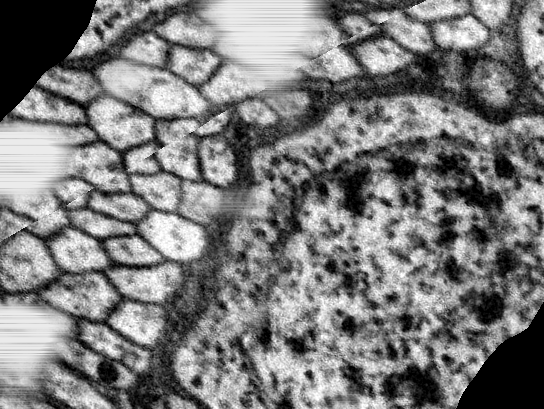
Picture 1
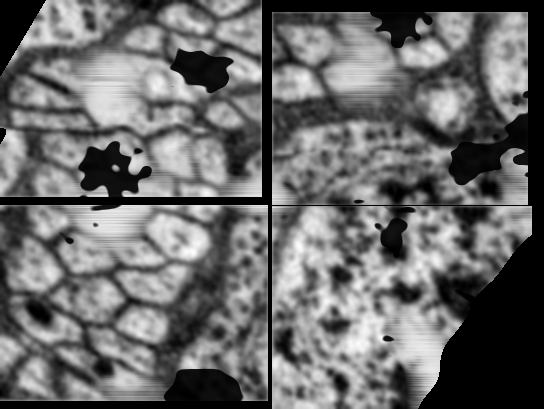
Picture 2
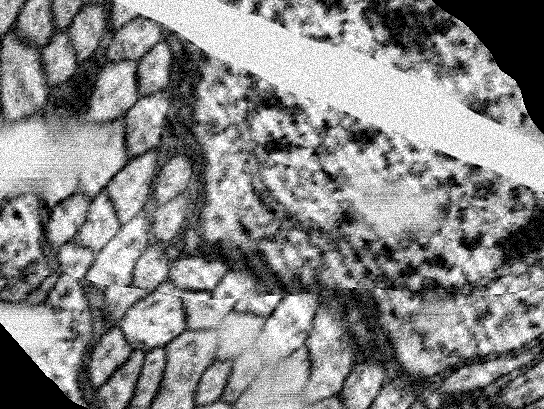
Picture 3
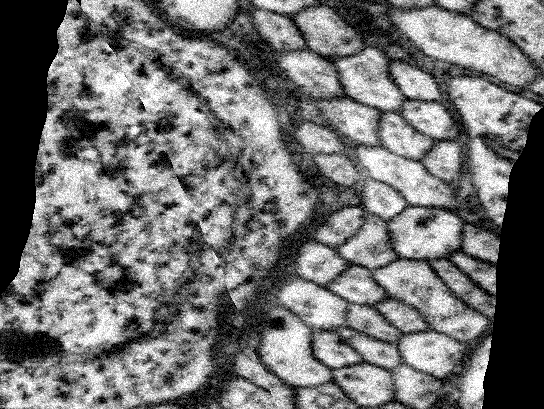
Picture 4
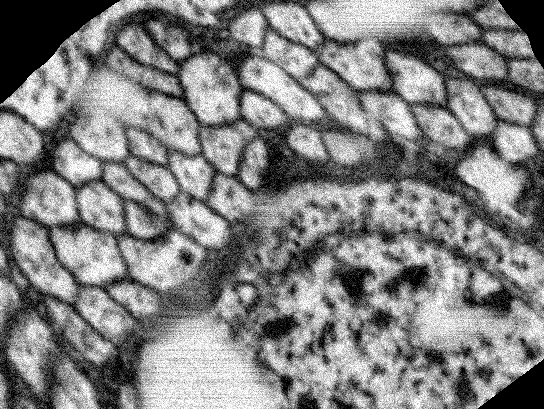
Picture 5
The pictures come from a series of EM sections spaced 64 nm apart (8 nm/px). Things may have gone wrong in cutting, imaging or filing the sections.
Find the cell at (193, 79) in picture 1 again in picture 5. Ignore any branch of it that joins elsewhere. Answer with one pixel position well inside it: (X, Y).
(298, 62)

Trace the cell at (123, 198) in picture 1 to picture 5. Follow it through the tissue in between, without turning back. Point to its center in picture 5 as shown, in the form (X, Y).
(158, 179)

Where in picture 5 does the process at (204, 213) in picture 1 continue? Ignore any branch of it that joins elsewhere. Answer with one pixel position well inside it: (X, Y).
(230, 198)

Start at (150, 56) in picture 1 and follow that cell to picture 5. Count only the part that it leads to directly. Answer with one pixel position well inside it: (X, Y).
(250, 26)

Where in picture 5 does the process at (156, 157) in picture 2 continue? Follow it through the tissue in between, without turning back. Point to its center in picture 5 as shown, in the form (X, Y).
(222, 146)

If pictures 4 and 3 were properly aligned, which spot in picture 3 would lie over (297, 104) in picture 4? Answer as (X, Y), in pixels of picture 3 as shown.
(179, 130)

